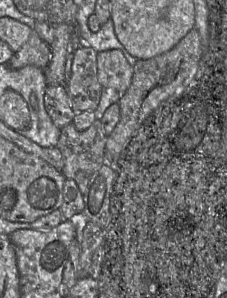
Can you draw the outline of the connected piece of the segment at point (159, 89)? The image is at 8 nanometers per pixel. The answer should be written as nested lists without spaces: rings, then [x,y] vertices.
[[[193,28],[171,50],[149,59],[138,59],[133,66],[132,83],[120,97],[120,120],[105,143],[106,162],[115,164],[120,154],[145,119],[164,101],[179,96],[194,83],[202,71],[202,44],[198,31]]]

